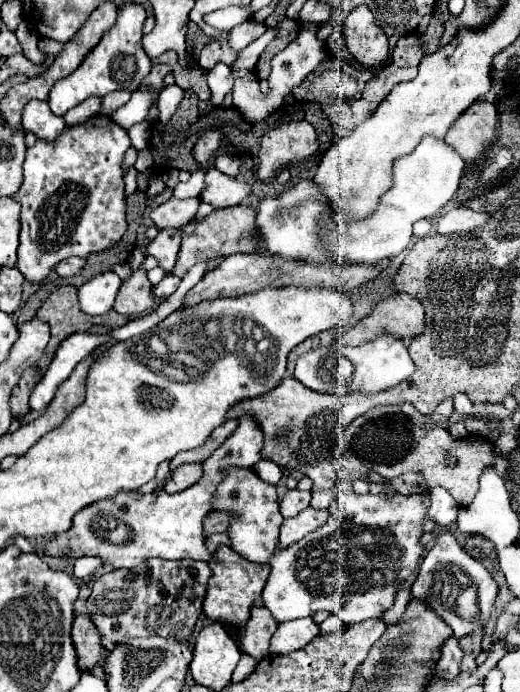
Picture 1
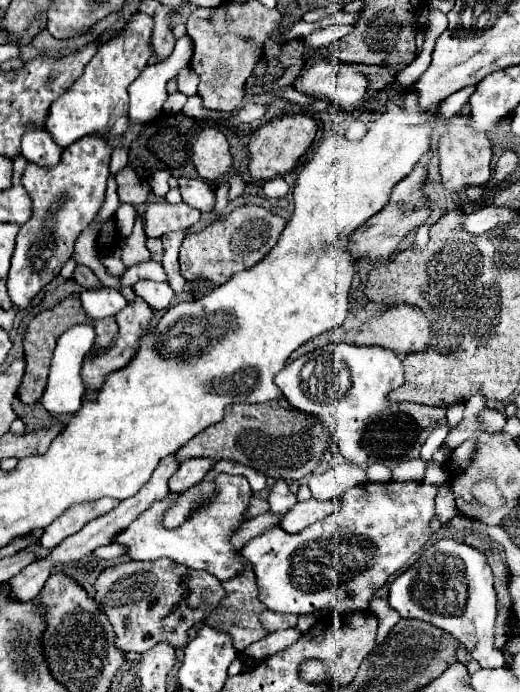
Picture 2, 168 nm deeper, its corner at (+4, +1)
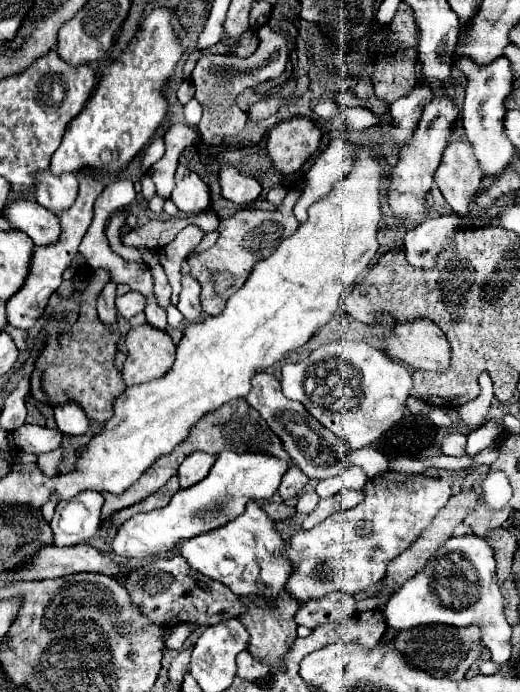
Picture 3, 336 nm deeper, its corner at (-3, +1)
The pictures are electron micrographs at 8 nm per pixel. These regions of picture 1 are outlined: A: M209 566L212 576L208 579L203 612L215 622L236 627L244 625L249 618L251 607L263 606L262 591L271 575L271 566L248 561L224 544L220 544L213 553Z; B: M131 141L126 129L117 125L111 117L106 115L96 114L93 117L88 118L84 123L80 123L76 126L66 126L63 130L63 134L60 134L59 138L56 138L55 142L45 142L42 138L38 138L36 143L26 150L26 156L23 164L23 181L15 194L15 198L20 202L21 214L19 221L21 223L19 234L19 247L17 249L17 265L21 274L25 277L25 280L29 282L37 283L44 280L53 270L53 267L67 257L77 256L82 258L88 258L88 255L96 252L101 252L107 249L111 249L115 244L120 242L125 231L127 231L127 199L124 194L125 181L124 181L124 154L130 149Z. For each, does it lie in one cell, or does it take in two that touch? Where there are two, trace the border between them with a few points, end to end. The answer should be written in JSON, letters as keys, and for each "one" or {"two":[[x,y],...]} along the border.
{"A":"one","B":"one"}

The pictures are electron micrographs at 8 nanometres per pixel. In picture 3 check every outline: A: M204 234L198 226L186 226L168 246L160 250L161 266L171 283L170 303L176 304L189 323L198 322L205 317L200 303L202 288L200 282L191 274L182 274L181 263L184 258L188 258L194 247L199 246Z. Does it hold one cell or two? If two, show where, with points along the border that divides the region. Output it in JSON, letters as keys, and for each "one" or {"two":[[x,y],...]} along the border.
{"A":{"two":[[182,274],[180,277],[181,290],[177,297],[177,303]]}}

